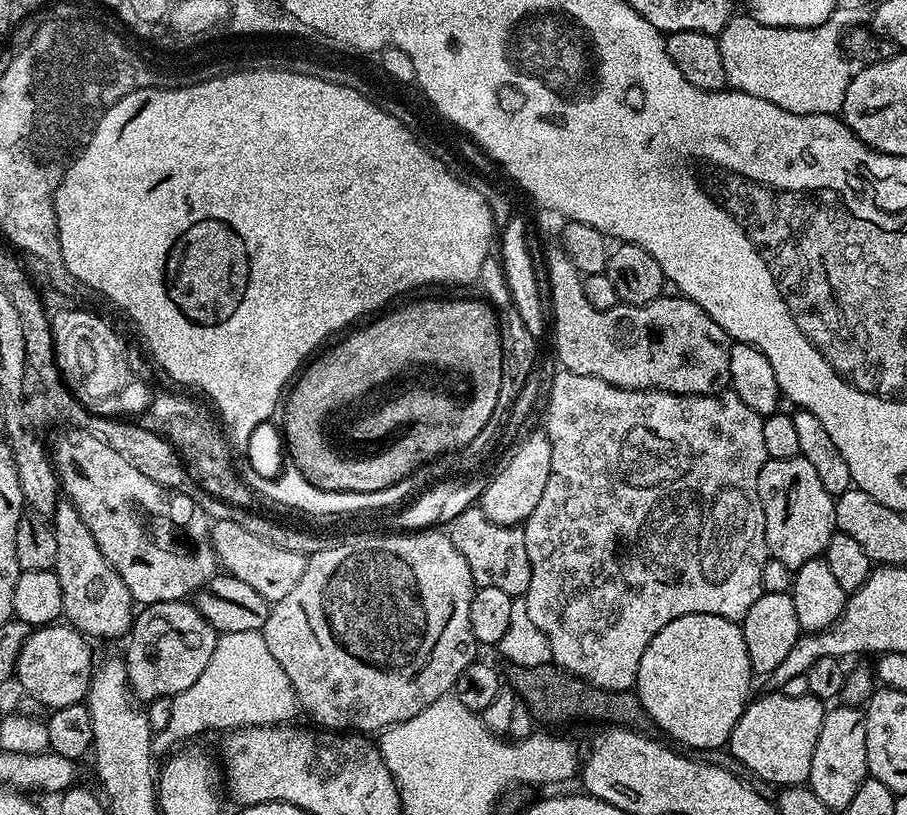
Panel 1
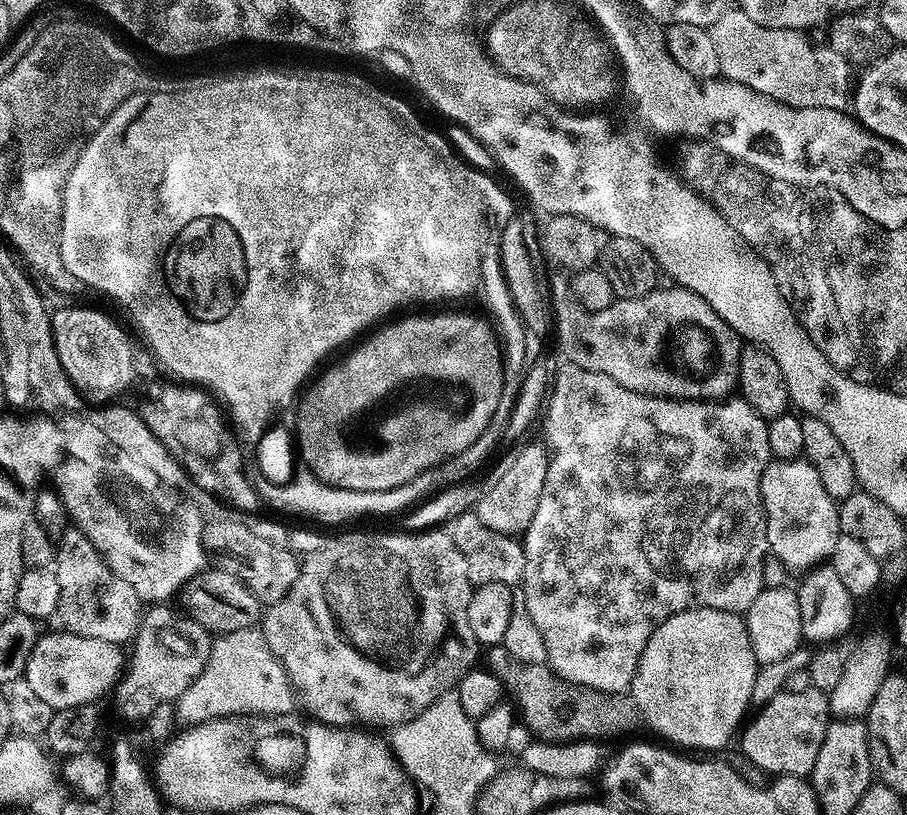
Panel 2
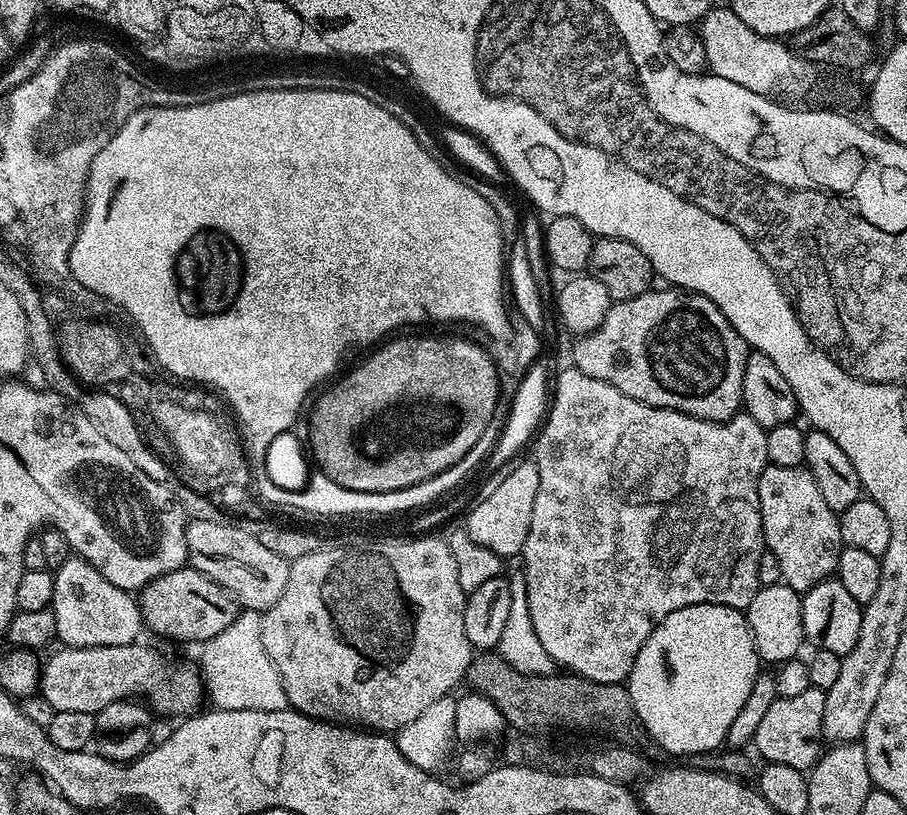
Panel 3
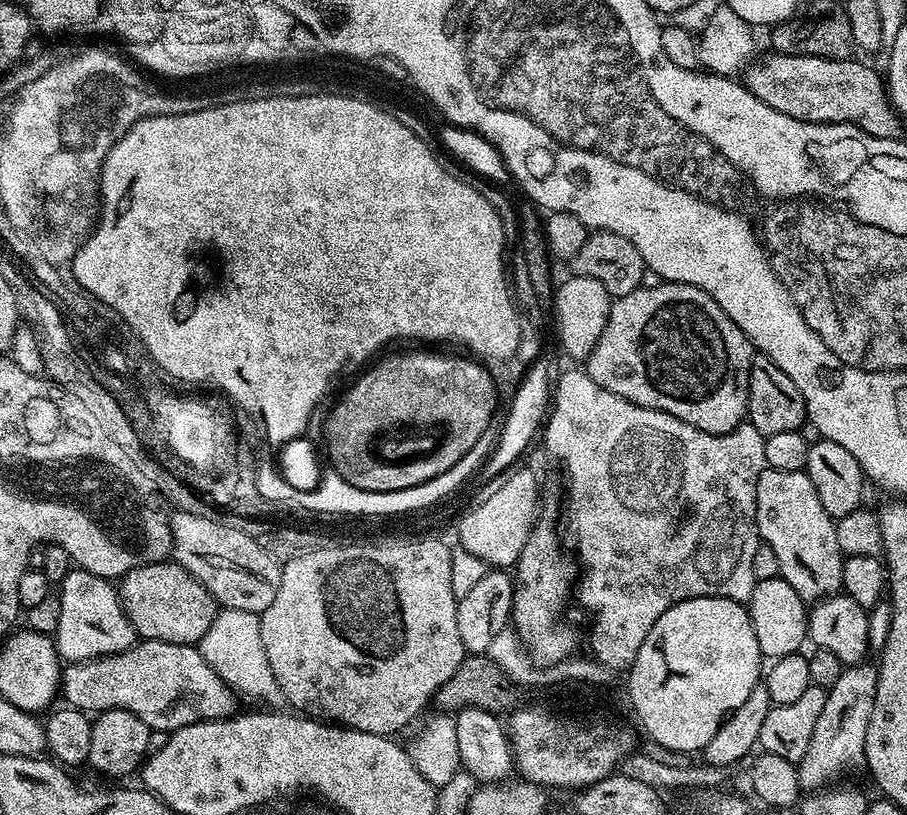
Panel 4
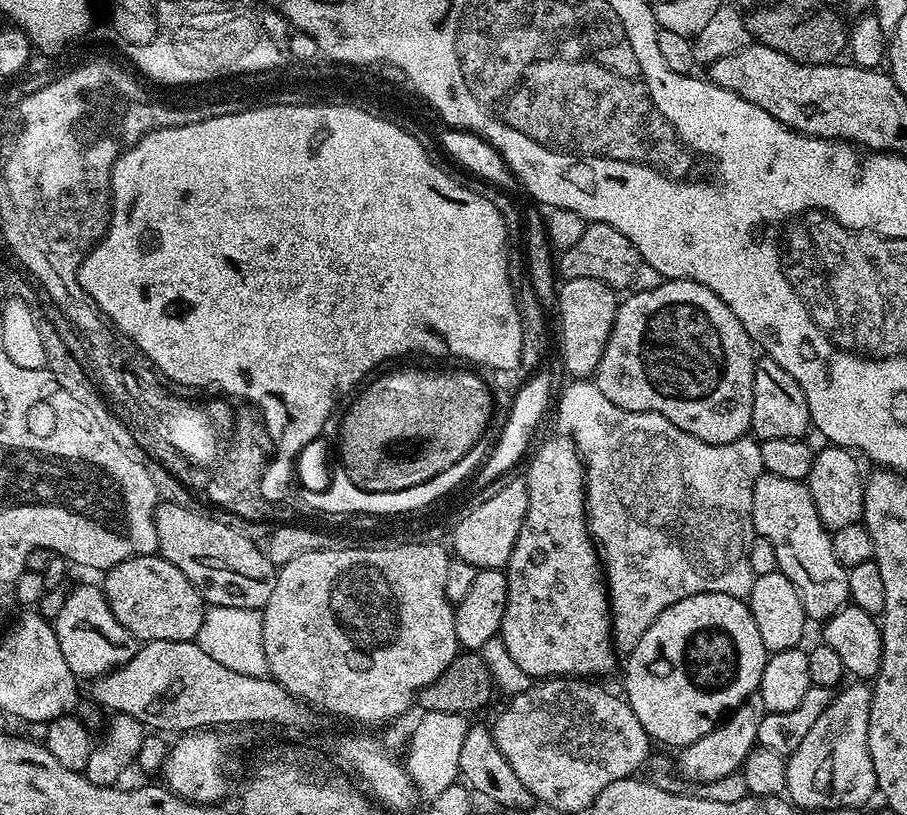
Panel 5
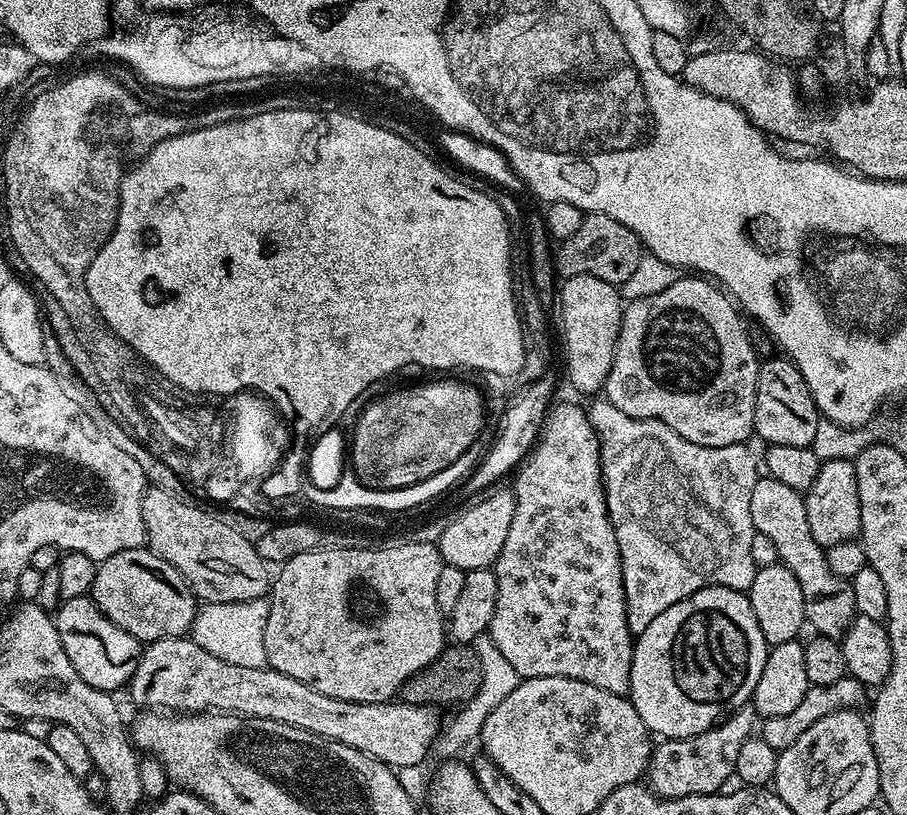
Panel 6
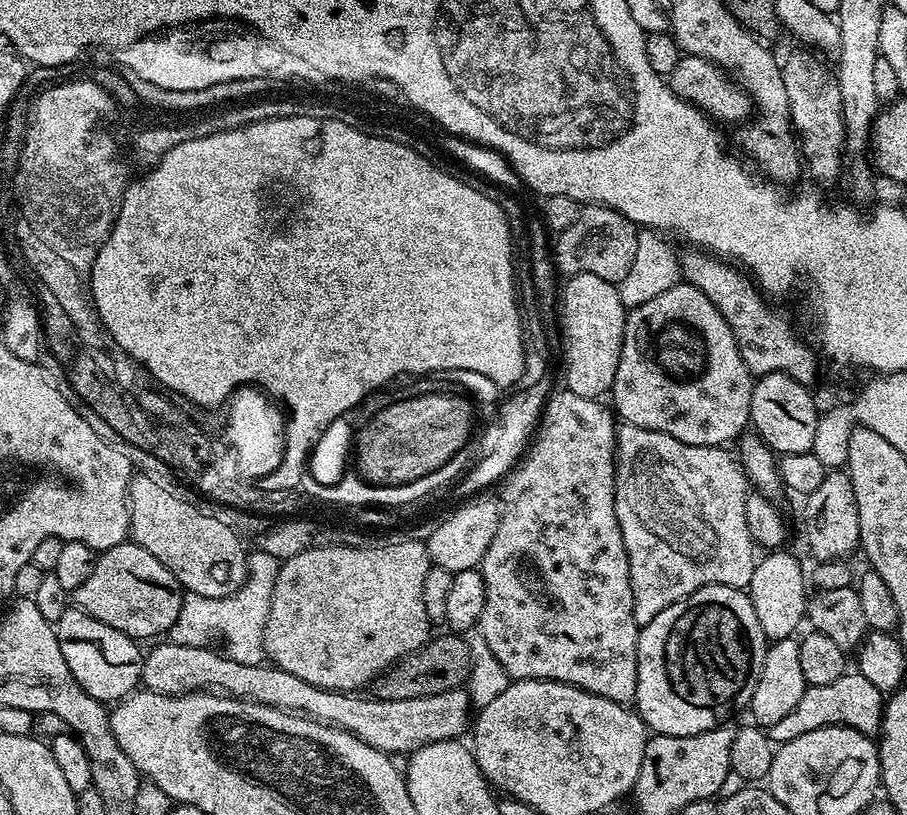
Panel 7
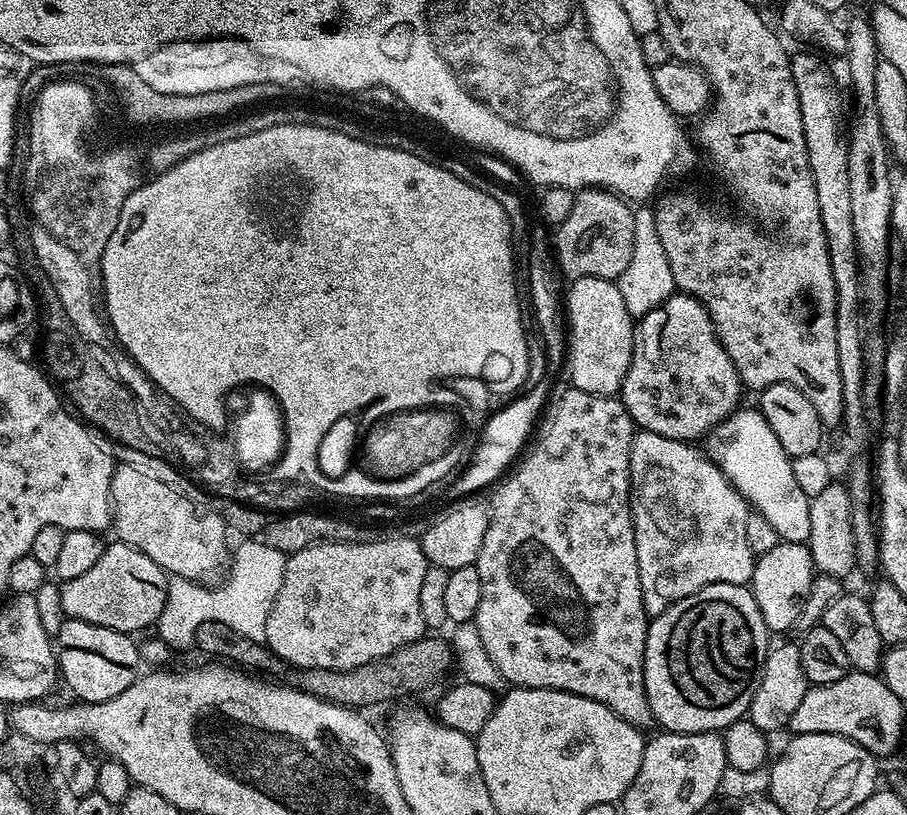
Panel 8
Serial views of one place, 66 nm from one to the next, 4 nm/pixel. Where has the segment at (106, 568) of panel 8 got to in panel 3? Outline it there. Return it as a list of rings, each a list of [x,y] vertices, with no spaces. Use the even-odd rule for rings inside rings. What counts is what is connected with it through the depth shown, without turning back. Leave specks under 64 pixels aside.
[[[185,566],[165,576],[159,576],[138,593],[140,618],[145,629],[169,636],[172,640],[203,642],[222,634],[222,630],[238,615],[234,597],[218,582],[214,582],[198,569]]]

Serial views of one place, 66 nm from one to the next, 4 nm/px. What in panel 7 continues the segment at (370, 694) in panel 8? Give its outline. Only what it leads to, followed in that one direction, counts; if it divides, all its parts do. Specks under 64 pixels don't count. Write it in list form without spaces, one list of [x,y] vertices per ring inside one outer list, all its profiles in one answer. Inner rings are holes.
[[[460,634],[448,636],[433,635],[428,643],[393,664],[387,672],[376,677],[370,685],[370,692],[377,700],[405,700],[430,694],[442,694],[451,688],[464,688],[470,674],[470,646]]]

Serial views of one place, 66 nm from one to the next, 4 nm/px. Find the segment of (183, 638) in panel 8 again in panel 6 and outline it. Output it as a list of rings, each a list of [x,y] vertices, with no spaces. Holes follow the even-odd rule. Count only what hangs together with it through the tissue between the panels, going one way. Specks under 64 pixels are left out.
[[[267,599],[230,602],[229,604],[204,604],[192,619],[190,638],[202,650],[222,658],[222,662],[234,662],[234,666],[265,667],[264,631],[268,617]]]

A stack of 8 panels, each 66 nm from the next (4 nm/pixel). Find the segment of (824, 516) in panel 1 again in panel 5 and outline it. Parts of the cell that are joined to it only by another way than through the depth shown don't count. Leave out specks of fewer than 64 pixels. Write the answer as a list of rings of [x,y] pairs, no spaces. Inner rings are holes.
[[[769,472],[761,474],[754,486],[752,527],[755,535],[772,547],[778,571],[790,578],[798,594],[808,601],[804,614],[809,621],[826,621],[846,607],[850,594],[848,569],[834,554],[832,532],[818,518],[814,498],[810,498],[805,481],[778,478]],[[812,600],[820,600],[820,604],[812,604]]]

